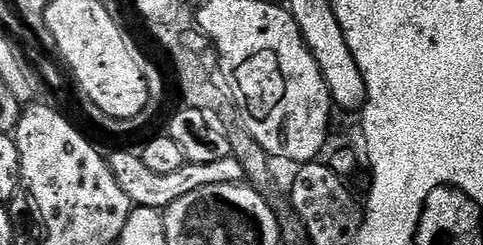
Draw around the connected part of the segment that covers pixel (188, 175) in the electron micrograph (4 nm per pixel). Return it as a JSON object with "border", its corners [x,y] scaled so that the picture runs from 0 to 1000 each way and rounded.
{"border":[[[240,612],[234,629],[226,624],[222,649],[228,702],[236,702],[236,735],[244,735],[244,767],[261,784],[275,845],[292,841],[333,865],[346,857],[352,833],[360,833],[360,816],[377,816],[377,800],[387,800],[391,784],[410,784],[410,767],[507,739],[501,669],[493,669],[493,653],[482,641],[443,653],[443,669],[383,661],[377,686],[369,686],[369,702],[319,702],[302,686],[288,624],[271,629],[265,612]]]}

